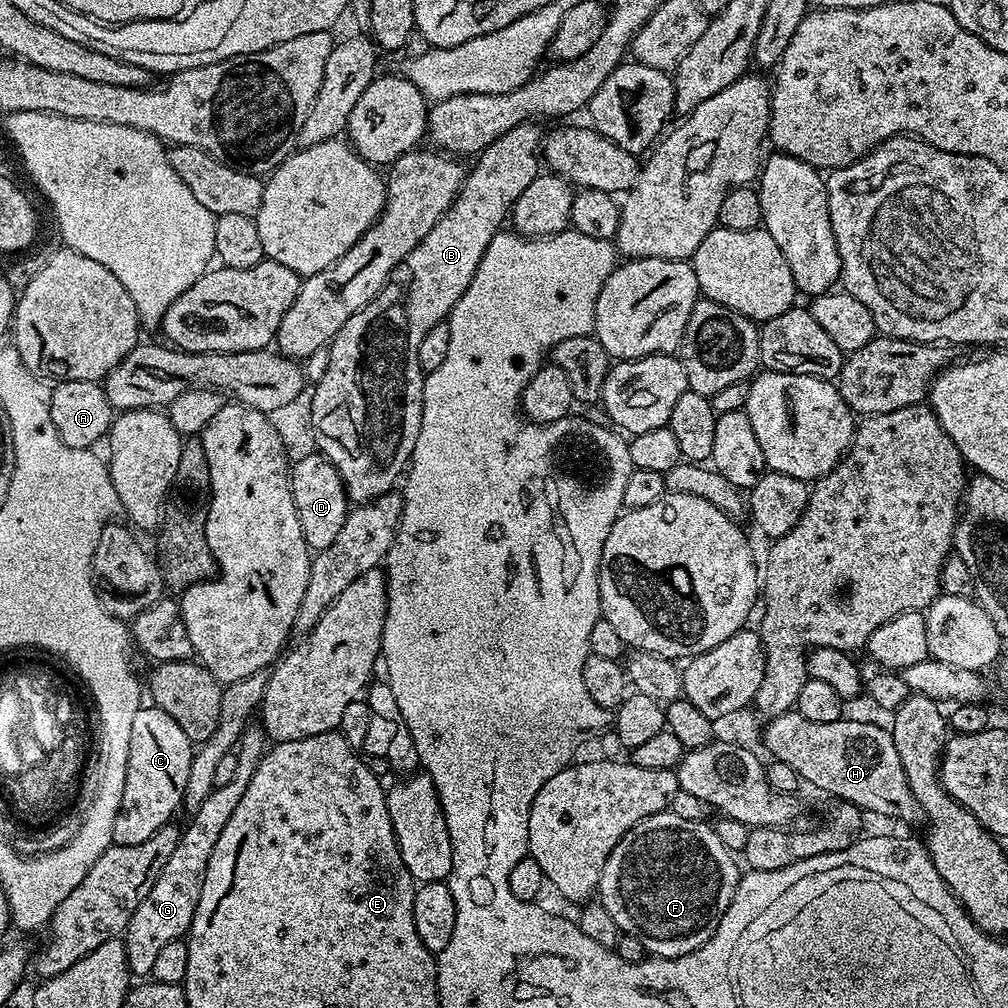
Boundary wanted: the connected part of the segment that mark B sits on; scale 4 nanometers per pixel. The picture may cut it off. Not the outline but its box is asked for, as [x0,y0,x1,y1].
[310,122,542,505]

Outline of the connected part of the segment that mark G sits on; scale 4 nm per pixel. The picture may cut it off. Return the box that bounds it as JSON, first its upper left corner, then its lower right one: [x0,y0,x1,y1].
[122,726,266,978]

